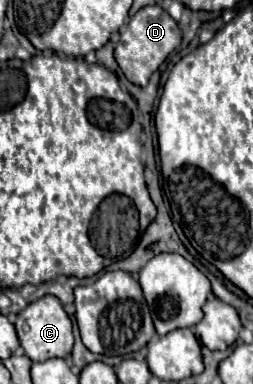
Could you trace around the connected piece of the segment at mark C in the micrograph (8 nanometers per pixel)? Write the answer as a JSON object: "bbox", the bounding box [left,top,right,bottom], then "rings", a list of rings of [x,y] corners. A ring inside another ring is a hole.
{"bbox":[16,295,74,361],"rings":[[[44,295],[42,299],[30,303],[24,311],[16,317],[16,331],[20,345],[24,347],[26,355],[32,361],[46,361],[52,357],[66,357],[72,351],[74,335],[72,335],[72,321],[62,309],[62,303],[54,295]]]}

